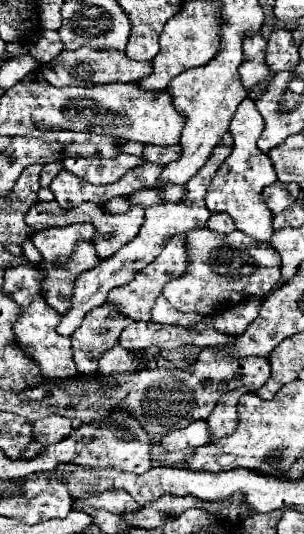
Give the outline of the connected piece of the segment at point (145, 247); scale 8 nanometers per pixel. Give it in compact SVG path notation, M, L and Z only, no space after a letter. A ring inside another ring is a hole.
M226 132L222 138L220 138L220 144L214 148L212 156L208 158L208 162L200 168L200 172L188 182L188 202L178 202L178 204L158 204L158 206L152 206L152 208L146 208L146 216L144 216L144 224L138 232L138 236L128 242L124 248L120 248L120 252L116 252L114 256L110 256L108 260L100 260L100 264L92 270L86 270L82 272L78 278L76 278L76 284L74 284L74 290L72 290L72 300L70 300L70 310L66 316L62 316L60 324L58 324L58 332L62 336L70 336L82 322L82 318L92 310L92 308L98 308L106 302L106 296L112 288L116 286L122 286L126 282L132 280L132 276L142 270L146 264L150 264L162 250L162 246L168 242L170 236L176 236L176 234L182 234L182 232L188 232L188 230L194 230L194 228L204 228L206 226L206 220L210 218L210 212L204 204L204 194L208 190L208 184L212 180L212 176L218 172L220 164L224 164L224 160L228 158L228 152L232 152L232 134Z

